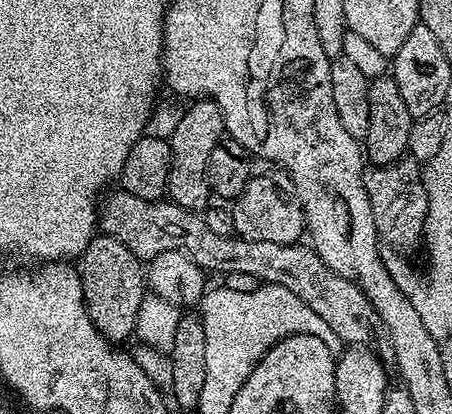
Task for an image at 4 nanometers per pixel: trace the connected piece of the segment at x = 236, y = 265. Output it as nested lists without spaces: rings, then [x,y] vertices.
[[[121,189],[114,190],[100,203],[101,230],[128,245],[128,249],[132,249],[138,259],[149,261],[160,253],[183,251],[208,273],[219,271],[222,277],[232,273],[252,273],[252,277],[263,284],[275,283],[288,289],[288,293],[296,293],[296,297],[300,297],[300,301],[304,301],[312,313],[320,313],[328,329],[332,329],[338,340],[346,345],[370,345],[378,334],[383,334],[380,317],[376,309],[372,309],[366,294],[352,281],[348,281],[348,277],[340,277],[340,273],[328,269],[313,246],[302,241],[252,241],[239,239],[235,234],[212,233],[205,218],[197,211],[189,211],[169,201],[145,199]]]

